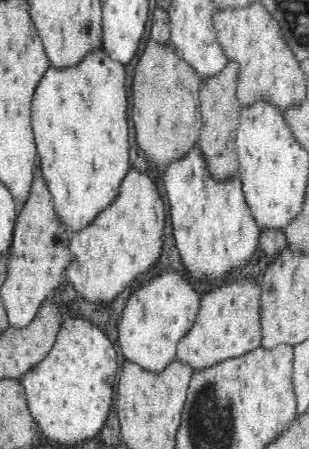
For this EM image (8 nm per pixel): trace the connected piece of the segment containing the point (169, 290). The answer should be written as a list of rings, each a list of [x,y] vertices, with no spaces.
[[[165,269],[158,277],[134,291],[122,312],[122,321],[118,327],[118,345],[125,360],[156,375],[162,374],[174,361],[177,345],[192,329],[201,303],[201,295],[190,280],[178,275],[175,270]]]

